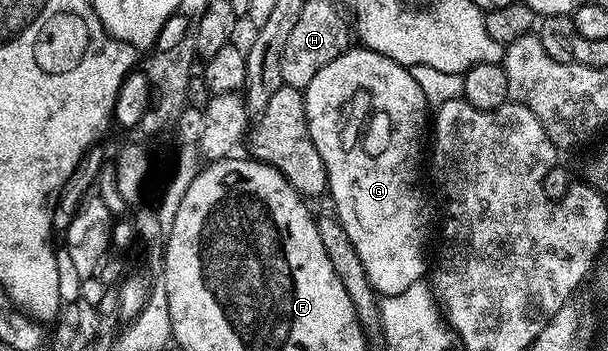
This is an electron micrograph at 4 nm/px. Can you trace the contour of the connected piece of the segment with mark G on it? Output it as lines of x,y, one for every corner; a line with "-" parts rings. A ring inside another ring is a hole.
357,49
358,51
343,50
342,54
336,56
316,77
312,77
310,84
304,89
306,101
306,124
312,137
312,145
316,145
316,153
320,153
322,164
326,170
326,186
329,198
334,198
333,214
342,222
344,233
348,233
348,241
356,249
356,254
360,256
360,265
364,265
364,273
368,273
368,281
374,287
379,296
385,297
404,293
411,285
419,282
428,271
428,255
426,259
426,207
422,204
422,195
418,192
418,162
423,162
424,147
422,151
422,130
427,130
428,115
426,110
428,104
424,93
420,93
420,85
412,81
410,68
403,67
402,64
392,61
387,55
381,55
375,51

